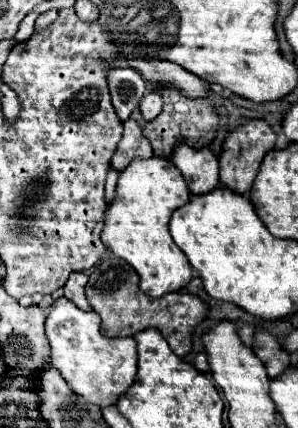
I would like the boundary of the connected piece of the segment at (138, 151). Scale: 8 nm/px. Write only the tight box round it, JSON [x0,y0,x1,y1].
[112,119,154,173]

